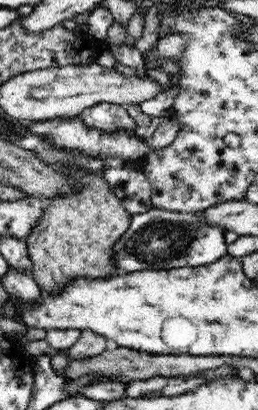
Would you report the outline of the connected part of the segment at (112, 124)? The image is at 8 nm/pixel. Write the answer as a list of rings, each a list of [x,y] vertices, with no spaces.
[[[97,103],[84,109],[79,116],[83,123],[88,127],[95,127],[107,133],[114,133],[120,129],[127,129],[128,132],[136,133],[138,125],[136,121],[130,117],[127,108],[113,103]]]

